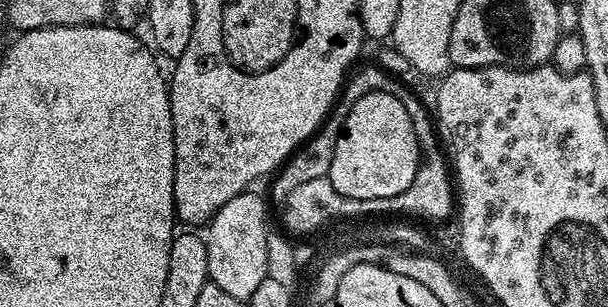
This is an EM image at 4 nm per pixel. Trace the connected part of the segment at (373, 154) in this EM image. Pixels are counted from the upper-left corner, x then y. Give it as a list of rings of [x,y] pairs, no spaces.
[[[374,90],[357,100],[353,108],[341,119],[341,129],[337,148],[333,152],[333,164],[329,175],[333,188],[341,192],[341,196],[349,196],[353,200],[381,200],[389,196],[397,196],[413,184],[419,175],[421,151],[419,137],[415,134],[413,120],[409,120],[409,112],[405,112],[405,104],[397,100],[389,92]]]

